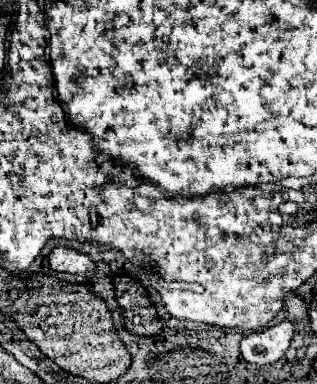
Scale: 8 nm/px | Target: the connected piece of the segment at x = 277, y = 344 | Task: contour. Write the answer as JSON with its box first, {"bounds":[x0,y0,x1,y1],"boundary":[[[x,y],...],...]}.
{"bounds":[240,320,294,364],"boundary":[[[284,320],[268,330],[254,332],[240,342],[240,354],[250,364],[272,364],[284,356],[290,346],[294,326],[292,322]]]}

